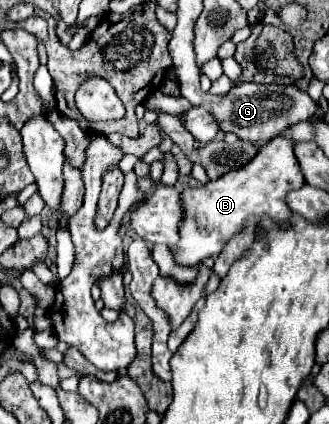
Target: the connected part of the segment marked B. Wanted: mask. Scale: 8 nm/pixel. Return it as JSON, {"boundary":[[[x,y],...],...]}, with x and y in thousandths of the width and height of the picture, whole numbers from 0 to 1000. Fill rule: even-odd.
{"boundary":[[[836,323],[799,342],[745,394],[696,403],[629,436],[562,446],[562,521],[550,531],[550,568],[520,583],[532,616],[550,625],[599,625],[623,606],[660,606],[684,573],[745,540],[757,512],[775,512],[781,521],[793,521],[793,512],[818,512],[830,526],[878,540],[891,502],[872,483],[872,460],[878,450],[915,446],[921,432],[927,422],[891,356],[891,333],[872,323]]]}

